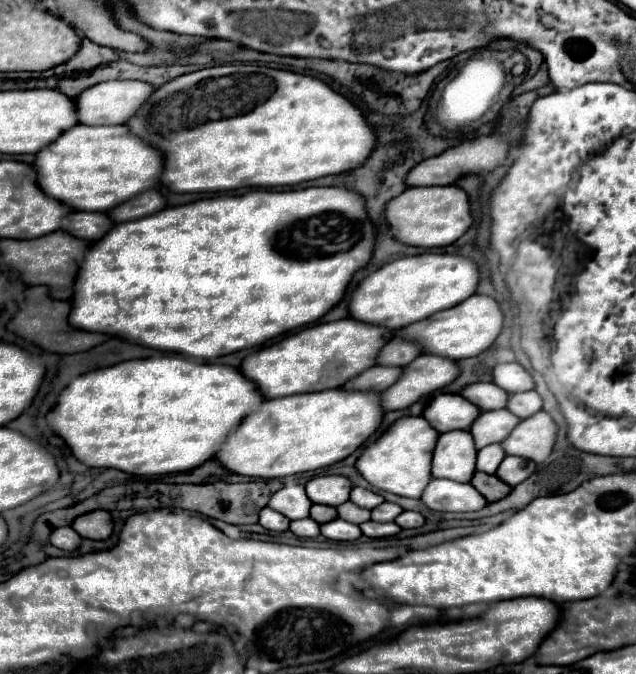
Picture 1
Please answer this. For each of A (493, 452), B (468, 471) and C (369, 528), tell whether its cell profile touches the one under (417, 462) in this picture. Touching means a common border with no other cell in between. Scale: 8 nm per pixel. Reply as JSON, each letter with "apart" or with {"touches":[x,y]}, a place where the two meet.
{"A":"apart","B":{"touches":[432,456]},"C":"apart"}

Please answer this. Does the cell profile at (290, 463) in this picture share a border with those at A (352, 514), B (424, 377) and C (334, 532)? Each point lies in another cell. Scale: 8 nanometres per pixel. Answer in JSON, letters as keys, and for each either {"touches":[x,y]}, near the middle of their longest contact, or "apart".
{"A":"apart","B":{"touches":[381,402]},"C":"apart"}

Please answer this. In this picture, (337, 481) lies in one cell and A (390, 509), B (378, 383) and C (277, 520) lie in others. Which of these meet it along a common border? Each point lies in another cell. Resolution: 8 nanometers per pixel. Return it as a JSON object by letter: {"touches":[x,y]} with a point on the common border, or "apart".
{"A":"apart","B":"apart","C":"apart"}

